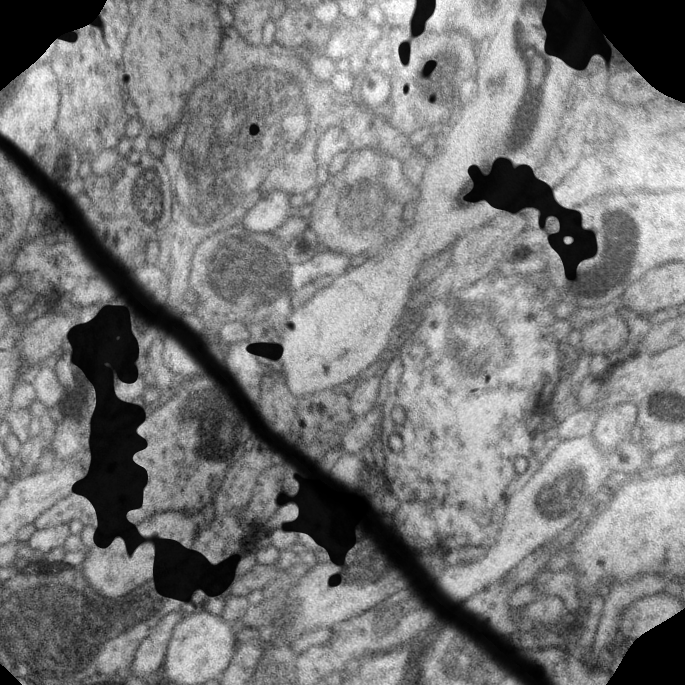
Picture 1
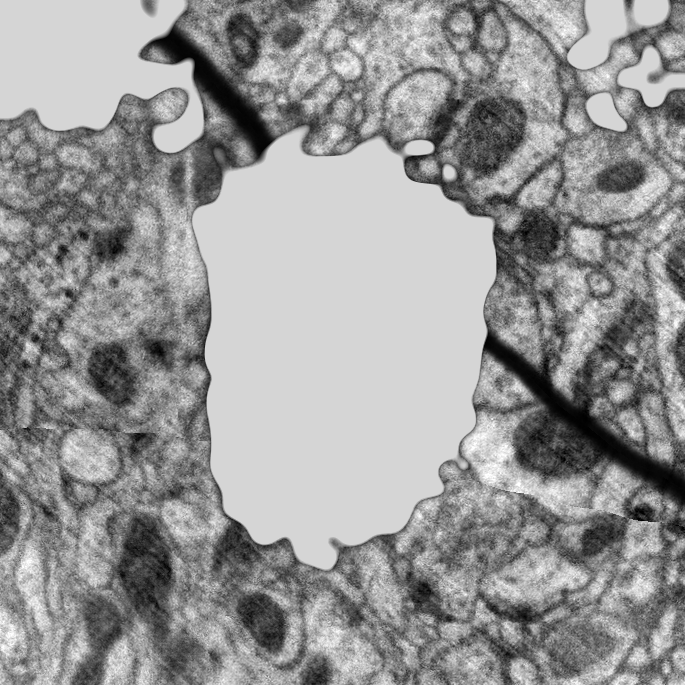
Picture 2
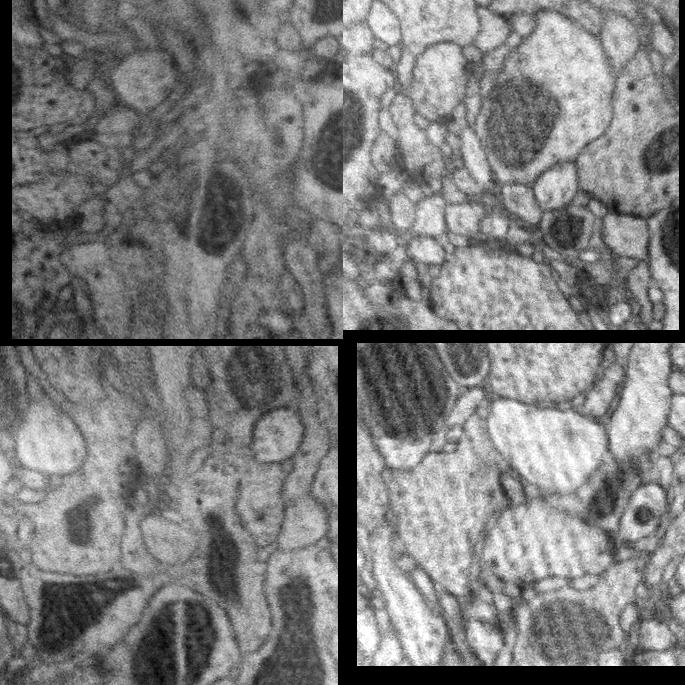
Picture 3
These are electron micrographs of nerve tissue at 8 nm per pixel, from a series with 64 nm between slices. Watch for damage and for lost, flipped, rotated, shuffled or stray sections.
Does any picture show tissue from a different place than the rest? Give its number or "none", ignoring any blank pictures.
1

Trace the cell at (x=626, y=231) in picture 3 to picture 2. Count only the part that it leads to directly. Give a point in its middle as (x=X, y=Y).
(x=590, y=245)

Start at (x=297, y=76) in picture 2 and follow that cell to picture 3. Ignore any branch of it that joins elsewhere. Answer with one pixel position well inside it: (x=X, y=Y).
(x=357, y=7)

